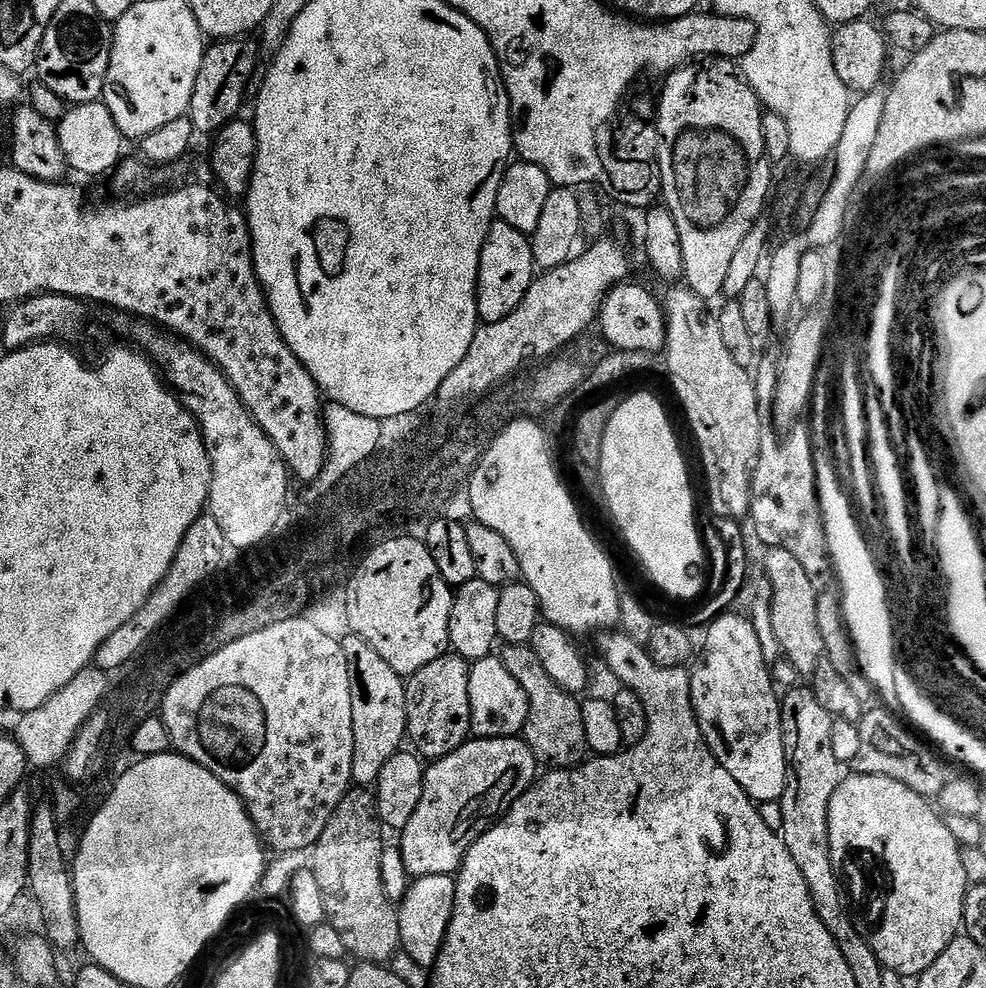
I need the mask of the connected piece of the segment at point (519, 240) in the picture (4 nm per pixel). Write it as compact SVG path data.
M500 219L492 221L482 246L482 258L478 262L478 282L476 283L476 305L481 321L485 324L502 322L509 314L518 310L518 302L526 298L532 281L536 279L538 269L532 253L532 241L525 233L514 230Z

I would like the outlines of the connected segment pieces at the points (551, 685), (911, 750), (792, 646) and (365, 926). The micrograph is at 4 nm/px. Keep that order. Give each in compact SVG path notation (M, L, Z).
M528 644L503 645L504 652L499 653L500 661L514 674L514 679L522 690L526 690L528 699L528 721L524 724L523 740L530 746L541 765L552 770L567 770L584 763L589 755L586 742L586 726L582 726L582 704L573 693L562 690L550 674L542 667L538 654Z
M879 707L873 712L872 709L865 711L864 719L859 723L862 747L854 765L855 771L862 776L894 778L894 782L902 782L902 786L910 786L910 790L925 798L940 797L942 790L950 781L947 766L931 752L933 749L919 735L911 736L888 713L891 711L887 707Z
M767 549L764 561L772 587L774 634L778 634L783 659L789 660L798 671L811 674L815 672L818 662L825 659L822 634L818 634L818 606L814 586L810 578L806 578L806 570L802 570L798 558L794 558L790 550Z
M368 790L349 791L344 801L334 810L330 822L326 822L326 830L322 830L322 838L318 838L310 861L311 870L317 876L319 889L322 890L327 923L332 924L334 930L338 930L345 953L349 957L357 956L357 961L381 966L387 965L396 957L396 953L401 951L398 926L400 914L383 886L382 858L386 849L383 834L385 835L380 818L376 814L375 795Z

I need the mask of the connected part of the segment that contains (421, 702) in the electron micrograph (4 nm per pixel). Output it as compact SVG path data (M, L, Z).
M445 654L434 658L430 666L422 666L406 680L406 718L408 719L407 739L412 740L411 747L425 761L440 760L461 748L472 736L472 719L470 718L470 664L455 654Z

